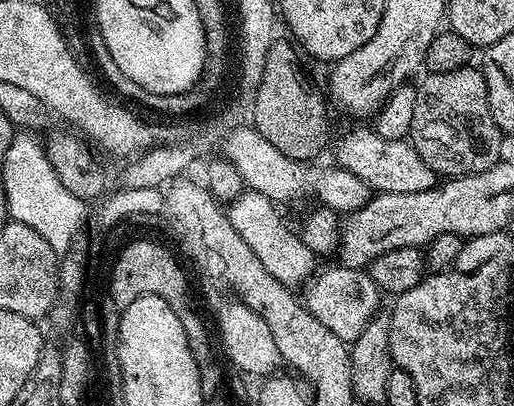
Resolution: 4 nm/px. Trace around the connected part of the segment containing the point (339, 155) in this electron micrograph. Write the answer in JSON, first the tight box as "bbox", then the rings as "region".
{"bbox":[333,125,437,193],"region":[[[355,125],[352,131],[347,131],[339,140],[336,138],[333,143],[333,151],[335,147],[334,162],[338,166],[344,167],[349,173],[353,173],[353,177],[361,177],[361,181],[365,181],[372,192],[375,193],[421,193],[425,189],[434,187],[437,182],[437,176],[433,169],[429,169],[429,165],[425,165],[425,161],[421,161],[421,157],[417,153],[417,149],[411,146],[410,142],[401,139],[386,139],[381,137],[367,125]]]}

